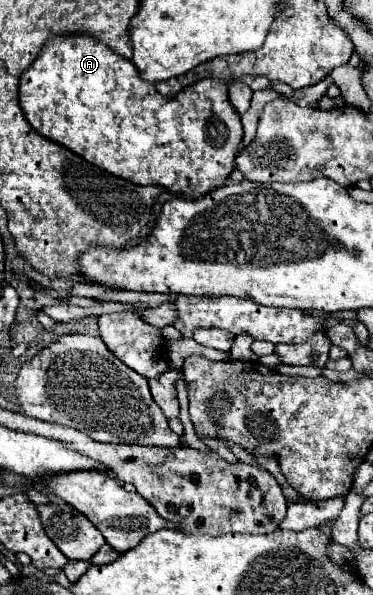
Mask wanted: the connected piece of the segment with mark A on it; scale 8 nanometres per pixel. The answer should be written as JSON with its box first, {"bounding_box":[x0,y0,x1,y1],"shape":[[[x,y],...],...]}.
{"bounding_box":[19,35,243,197],"shape":[[[57,35],[53,37],[41,51],[41,57],[21,75],[21,85],[19,85],[19,103],[21,103],[21,109],[25,113],[25,119],[29,121],[29,125],[43,137],[67,147],[69,151],[77,153],[79,157],[83,157],[85,161],[89,161],[91,165],[115,175],[115,177],[121,177],[125,181],[131,181],[135,185],[159,185],[171,193],[177,193],[177,195],[183,195],[183,197],[203,197],[207,195],[211,189],[215,187],[221,187],[231,171],[235,169],[235,155],[237,151],[241,149],[241,141],[243,141],[243,127],[241,127],[241,117],[239,113],[231,107],[231,103],[227,101],[227,85],[221,81],[221,79],[203,79],[203,81],[197,81],[193,83],[191,87],[187,87],[185,91],[181,91],[179,95],[175,97],[165,97],[161,95],[153,83],[147,83],[139,77],[139,71],[137,67],[123,59],[121,55],[113,53],[107,45],[95,41],[93,37],[89,35]]]}

